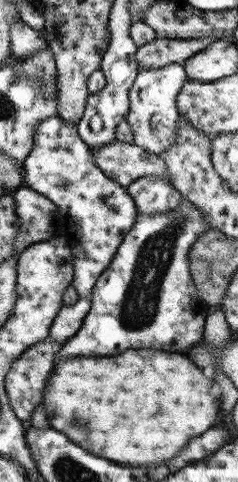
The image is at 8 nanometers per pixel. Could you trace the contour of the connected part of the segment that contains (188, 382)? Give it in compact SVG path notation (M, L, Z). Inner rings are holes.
M125 350L117 356L103 356L103 358L65 358L53 372L51 376L51 382L47 386L47 394L43 400L43 406L47 408L49 412L49 420L51 420L51 426L59 432L63 432L71 442L75 442L77 446L89 450L93 456L101 456L101 458L107 458L107 460L113 460L117 464L129 464L129 466L159 466L171 458L177 456L177 452L181 448L187 446L187 442L203 432L207 432L217 416L219 416L219 406L215 402L215 396L211 394L211 386L213 386L213 380L209 380L189 358L181 356L181 354L171 354L171 352L159 352L159 350Z

